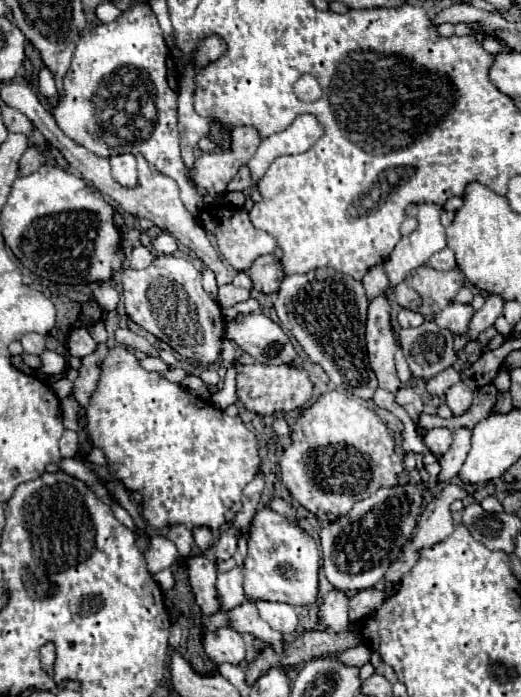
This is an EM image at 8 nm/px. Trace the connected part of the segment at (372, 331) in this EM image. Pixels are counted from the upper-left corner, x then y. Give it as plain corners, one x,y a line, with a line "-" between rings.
386,294
376,296
370,302
366,324
366,350
380,388
388,392
398,392
402,388
402,382
398,380
394,368
396,338
390,330
390,304

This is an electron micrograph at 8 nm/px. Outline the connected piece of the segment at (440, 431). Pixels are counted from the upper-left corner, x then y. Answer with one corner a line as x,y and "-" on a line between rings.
432,428
424,434
424,444
430,448
432,454
442,456
452,444
452,432
446,428

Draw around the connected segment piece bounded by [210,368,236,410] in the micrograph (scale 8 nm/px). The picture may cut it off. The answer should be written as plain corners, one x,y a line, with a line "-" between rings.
228,368
226,378
224,378
224,388
214,392
210,396
210,400
220,410
226,410
230,404
234,404
234,400
236,400
236,370
234,368

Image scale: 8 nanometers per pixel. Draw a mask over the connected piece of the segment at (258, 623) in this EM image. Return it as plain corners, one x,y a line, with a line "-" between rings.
244,600
242,604
234,606
230,612
218,612
210,616
210,630
222,628
222,626
232,626
236,632
244,634
254,634
256,638
262,638
266,644
270,644
276,652
282,652
284,638
280,632
272,630
260,616
258,608
252,600

